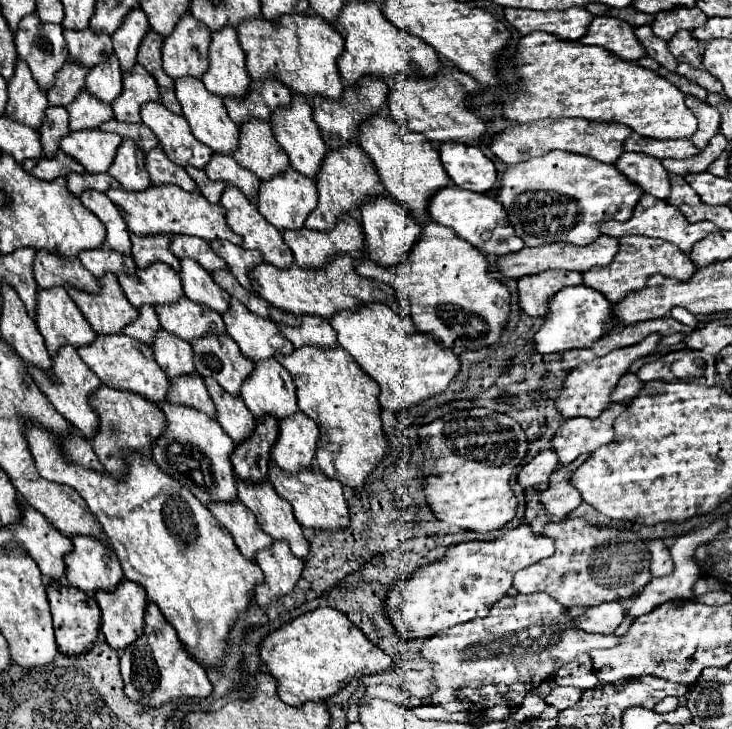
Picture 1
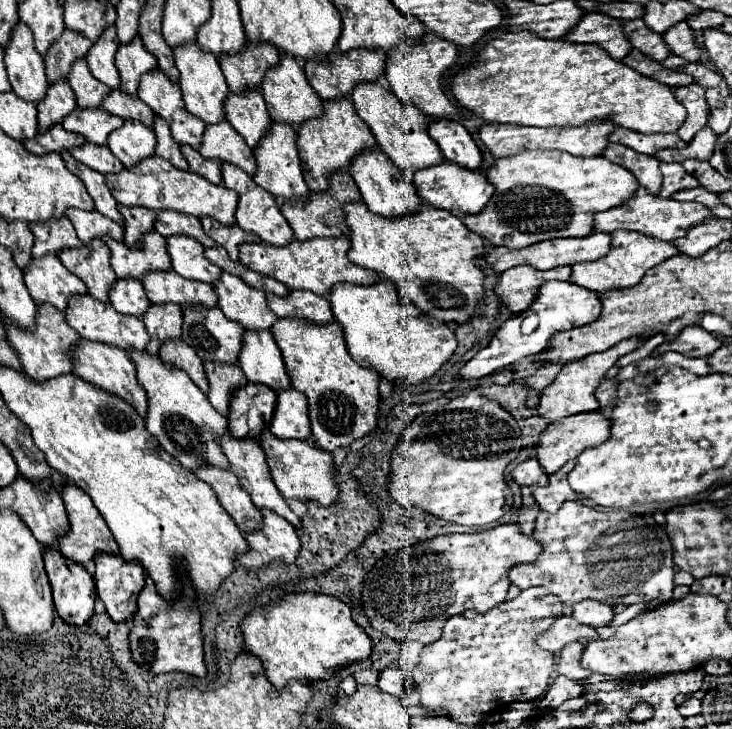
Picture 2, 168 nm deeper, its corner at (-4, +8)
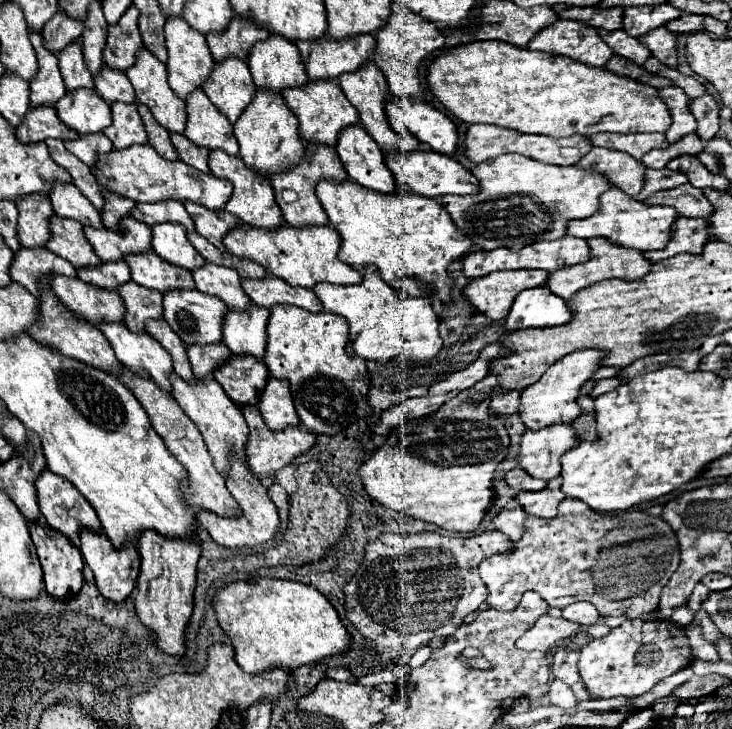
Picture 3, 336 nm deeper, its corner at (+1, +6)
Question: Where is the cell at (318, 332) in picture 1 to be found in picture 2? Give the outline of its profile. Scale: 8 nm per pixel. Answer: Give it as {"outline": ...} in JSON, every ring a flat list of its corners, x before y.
{"outline":[[295,289,295,291,289,291,287,297,275,297,273,293,265,293,265,297,269,301,269,309,277,317,299,317,319,325,331,323,333,319,329,299,315,295,311,291]]}

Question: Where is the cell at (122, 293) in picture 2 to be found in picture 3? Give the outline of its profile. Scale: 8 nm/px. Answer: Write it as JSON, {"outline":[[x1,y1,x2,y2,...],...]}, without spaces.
{"outline":[[102,263,100,267,94,269,78,269,78,277,90,285,96,285,100,289,108,291,118,291,120,285,128,283,130,277,130,267,128,263]]}

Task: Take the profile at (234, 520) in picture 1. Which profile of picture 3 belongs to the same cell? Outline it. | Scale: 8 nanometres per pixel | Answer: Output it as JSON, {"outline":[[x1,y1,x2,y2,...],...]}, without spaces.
{"outline":[[124,371,120,375,120,381,136,395,136,399,142,403,142,407,150,415,150,421,152,421,152,427,156,429,156,433,164,439,170,453,186,467,186,471,190,475,190,485,188,485,188,493,186,493,186,497,190,499,190,505,198,505,220,517,236,517,236,515,240,517,242,515,240,505,234,501,234,497,226,489,226,481,214,469,212,457,204,445,200,431,194,427,190,417,184,415,184,411,180,411,180,405,164,391,158,391,158,387,154,387,154,383,150,383,148,379,134,379,134,375,130,375,130,371]]}

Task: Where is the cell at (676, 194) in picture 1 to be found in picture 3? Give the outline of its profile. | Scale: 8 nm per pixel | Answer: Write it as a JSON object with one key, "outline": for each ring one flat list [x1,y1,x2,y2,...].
{"outline":[[648,169,646,171,646,183,644,189,636,195,638,201,646,201,652,193,656,191,666,191,666,189,674,189,682,183,686,183,688,177,682,175,682,171,670,171,670,169]]}

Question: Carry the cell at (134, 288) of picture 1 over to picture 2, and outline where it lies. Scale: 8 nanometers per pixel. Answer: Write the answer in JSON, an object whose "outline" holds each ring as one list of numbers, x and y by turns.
{"outline":[[157,231,147,233,143,237,143,245,139,249,131,249,121,241,111,241,111,237,103,237,111,251,111,267,117,277,135,277,141,279,149,271,169,271,171,259,167,253,167,241]]}

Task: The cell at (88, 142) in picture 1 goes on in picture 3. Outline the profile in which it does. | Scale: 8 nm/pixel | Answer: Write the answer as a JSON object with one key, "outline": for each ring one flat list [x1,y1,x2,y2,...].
{"outline":[[72,91,58,101,56,113,60,121,78,135,100,133,112,123,112,109,98,99,96,91]]}

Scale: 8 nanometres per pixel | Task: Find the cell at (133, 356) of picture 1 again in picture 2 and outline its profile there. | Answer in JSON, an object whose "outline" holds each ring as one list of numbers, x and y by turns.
{"outline":[[85,293,83,297,75,297,75,301,71,301,71,309,67,309,65,319,83,339,89,341,101,341,121,349,135,347,137,351,143,351,149,343,147,329,139,317,123,317,123,313,115,313,113,305,103,305,103,301,95,301,95,297,91,297,89,293]]}

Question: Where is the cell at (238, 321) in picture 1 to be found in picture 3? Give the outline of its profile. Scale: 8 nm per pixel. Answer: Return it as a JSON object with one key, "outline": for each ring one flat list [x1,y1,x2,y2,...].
{"outline":[[206,263,198,271,192,271,198,291,218,297,232,311,246,311,252,305,252,299,244,293,242,281,234,269,220,267,214,263]]}

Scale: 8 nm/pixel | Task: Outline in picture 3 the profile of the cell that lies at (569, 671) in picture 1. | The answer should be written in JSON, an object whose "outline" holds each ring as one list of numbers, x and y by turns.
{"outline":[[558,647,554,651,554,657,552,657,552,673,554,673,554,677,568,683,568,685,574,685,576,681,580,681,576,663,578,663,578,651]]}

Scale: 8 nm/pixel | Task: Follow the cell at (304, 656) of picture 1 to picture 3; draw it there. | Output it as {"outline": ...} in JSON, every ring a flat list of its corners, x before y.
{"outline":[[256,579,256,581,238,581,222,587,216,593,214,603,216,619,224,633,232,639,232,647,236,651,236,663,252,675,260,675,270,669,288,669,294,671,302,665,316,665,326,657,346,653,350,647,350,633,342,625,336,609,330,601,310,585,302,585,296,581,282,579]]}

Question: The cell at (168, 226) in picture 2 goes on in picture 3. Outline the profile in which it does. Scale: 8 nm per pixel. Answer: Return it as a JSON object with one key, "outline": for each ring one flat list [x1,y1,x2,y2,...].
{"outline":[[144,203,136,205,134,219,146,223,146,225,156,225,156,223,180,223,186,227,186,231,194,231,194,221,190,219,188,211,184,209,182,203]]}

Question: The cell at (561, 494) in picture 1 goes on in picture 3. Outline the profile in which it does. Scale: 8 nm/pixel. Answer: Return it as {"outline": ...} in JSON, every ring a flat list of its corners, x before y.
{"outline":[[554,477,548,481,546,489,542,489,542,491,520,491,516,495,516,499,520,501,520,505,524,507,524,511,528,515,552,519,558,513,558,503,566,497,562,493,560,485,562,485,562,479]]}

